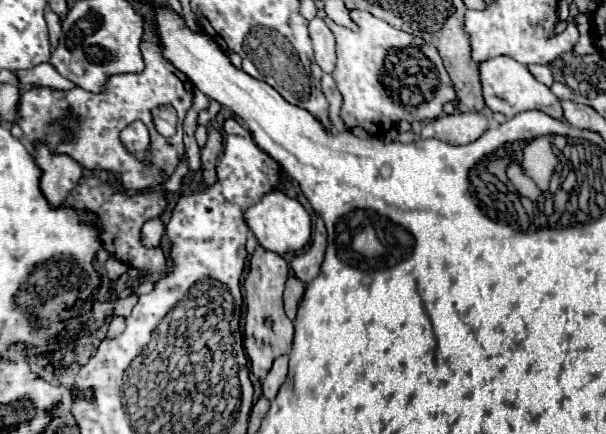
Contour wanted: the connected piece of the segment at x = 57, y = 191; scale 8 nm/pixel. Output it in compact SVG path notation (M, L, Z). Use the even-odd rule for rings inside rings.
M44 142L34 144L34 160L42 168L40 188L52 206L66 202L66 196L82 176L82 166L68 154L52 152Z

